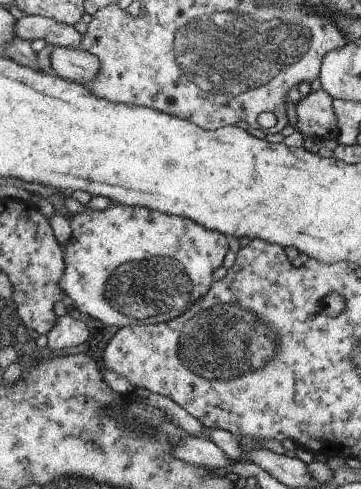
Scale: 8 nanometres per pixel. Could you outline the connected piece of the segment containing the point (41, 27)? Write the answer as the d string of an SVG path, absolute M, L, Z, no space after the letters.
M25 15L15 19L13 32L15 36L30 42L42 38L53 46L78 49L81 46L82 35L72 25L61 24L39 15Z

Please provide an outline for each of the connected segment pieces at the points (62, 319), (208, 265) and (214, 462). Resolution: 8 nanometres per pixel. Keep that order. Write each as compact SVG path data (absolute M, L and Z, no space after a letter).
M65 314L56 318L51 330L47 332L47 348L51 352L63 352L67 348L75 348L87 340L88 330L86 323L73 319Z
M113 205L101 211L83 208L79 214L73 213L70 221L71 236L62 248L64 269L59 290L71 298L79 312L117 330L137 323L162 323L183 314L197 298L205 296L213 280L211 274L221 266L228 250L221 232L205 230L185 216L165 216L137 206Z
M201 435L182 438L179 444L171 446L171 456L193 466L230 468L234 464L209 438Z

